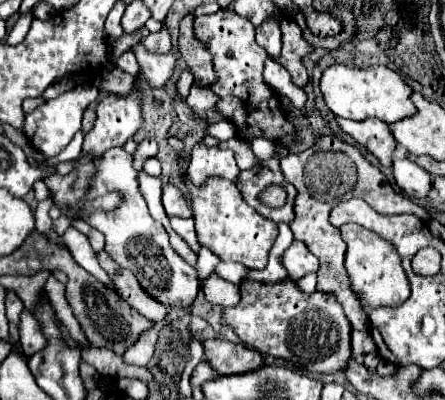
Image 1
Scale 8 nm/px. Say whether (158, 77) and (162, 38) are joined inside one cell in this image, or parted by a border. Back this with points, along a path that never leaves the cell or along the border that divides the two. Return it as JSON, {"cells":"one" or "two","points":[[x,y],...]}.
{"cells":"two","points":[[140,43],[148,52],[151,52],[152,54],[164,55],[173,53]]}

